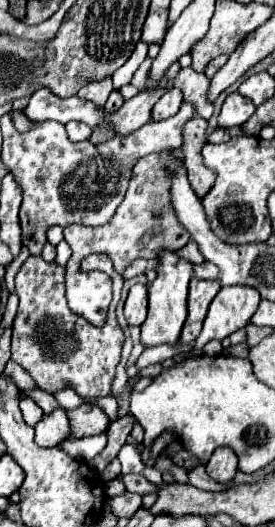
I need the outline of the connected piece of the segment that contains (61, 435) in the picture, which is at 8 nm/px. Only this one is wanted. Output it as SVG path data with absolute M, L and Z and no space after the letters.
M54 408L50 414L44 414L40 422L34 426L36 432L36 444L38 446L58 446L70 436L70 422L68 422L68 412L64 408Z

